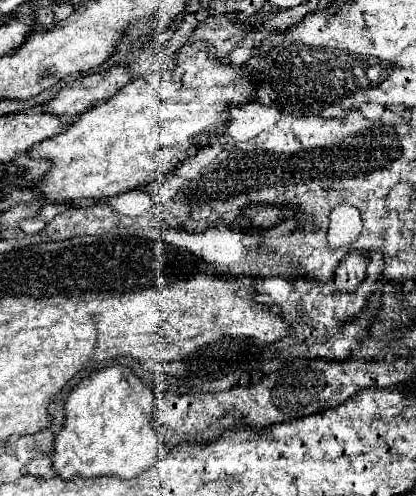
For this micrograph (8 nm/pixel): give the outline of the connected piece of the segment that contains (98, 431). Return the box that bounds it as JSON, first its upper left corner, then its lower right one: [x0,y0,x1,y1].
[53,365,159,479]

